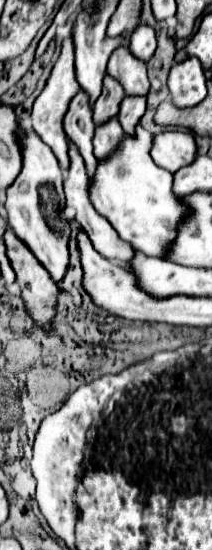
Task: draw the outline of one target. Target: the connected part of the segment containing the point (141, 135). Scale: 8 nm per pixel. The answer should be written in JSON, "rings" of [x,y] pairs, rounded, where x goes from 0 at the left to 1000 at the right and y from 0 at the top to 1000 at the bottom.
{"rings":[[[656,229],[637,251],[590,251],[561,276],[458,298],[448,335],[420,338],[420,353],[448,382],[514,400],[571,436],[693,465],[788,469],[844,407],[901,385],[816,349],[816,316],[722,295],[712,269],[722,244]]]}

